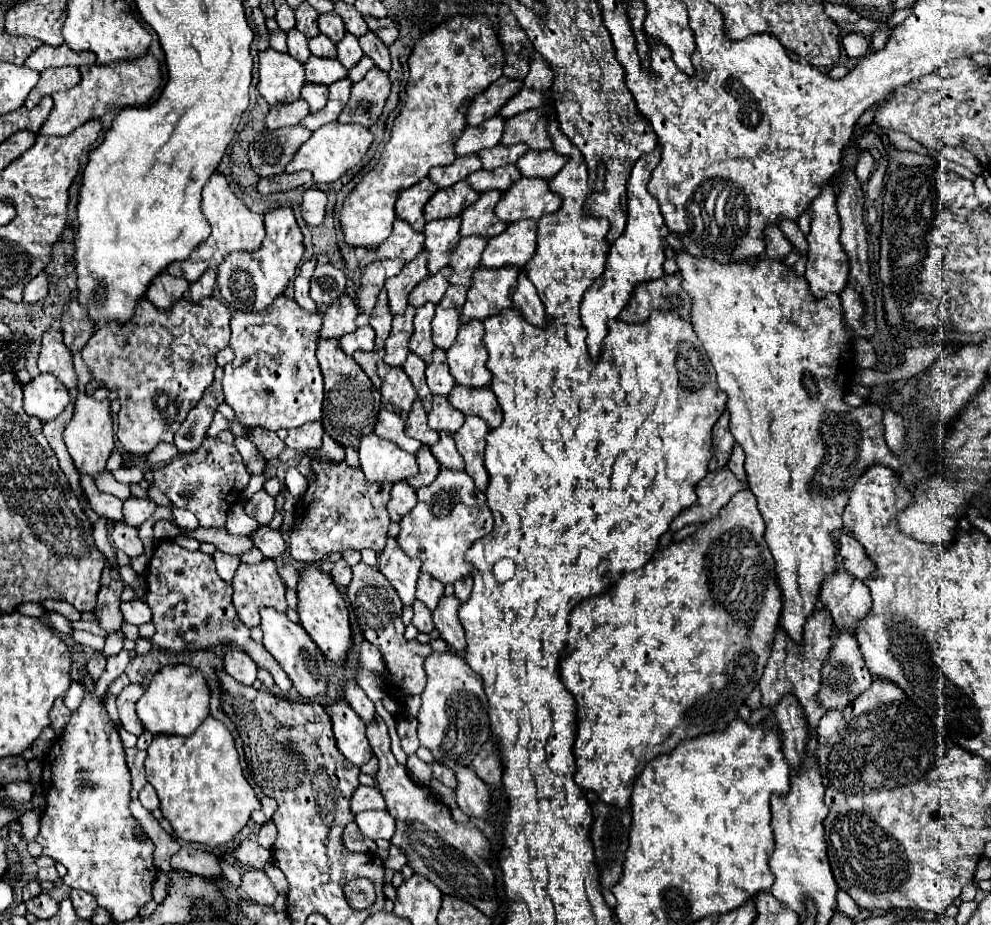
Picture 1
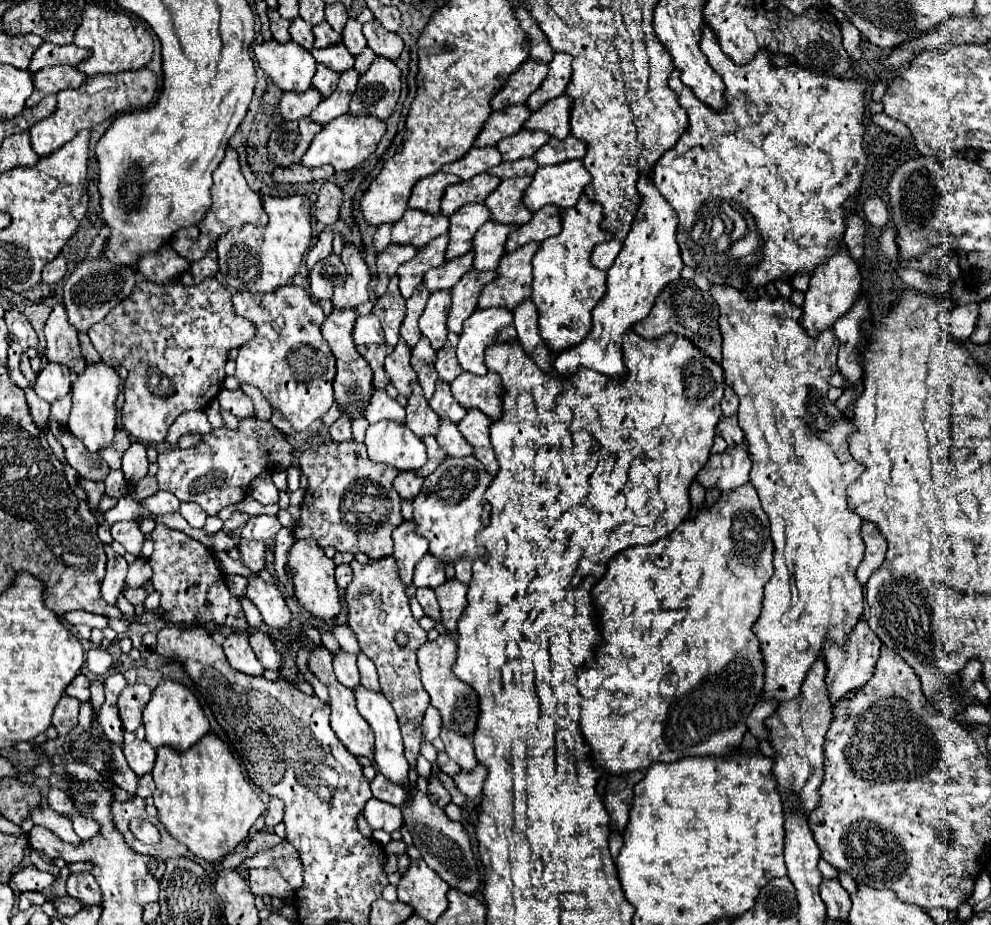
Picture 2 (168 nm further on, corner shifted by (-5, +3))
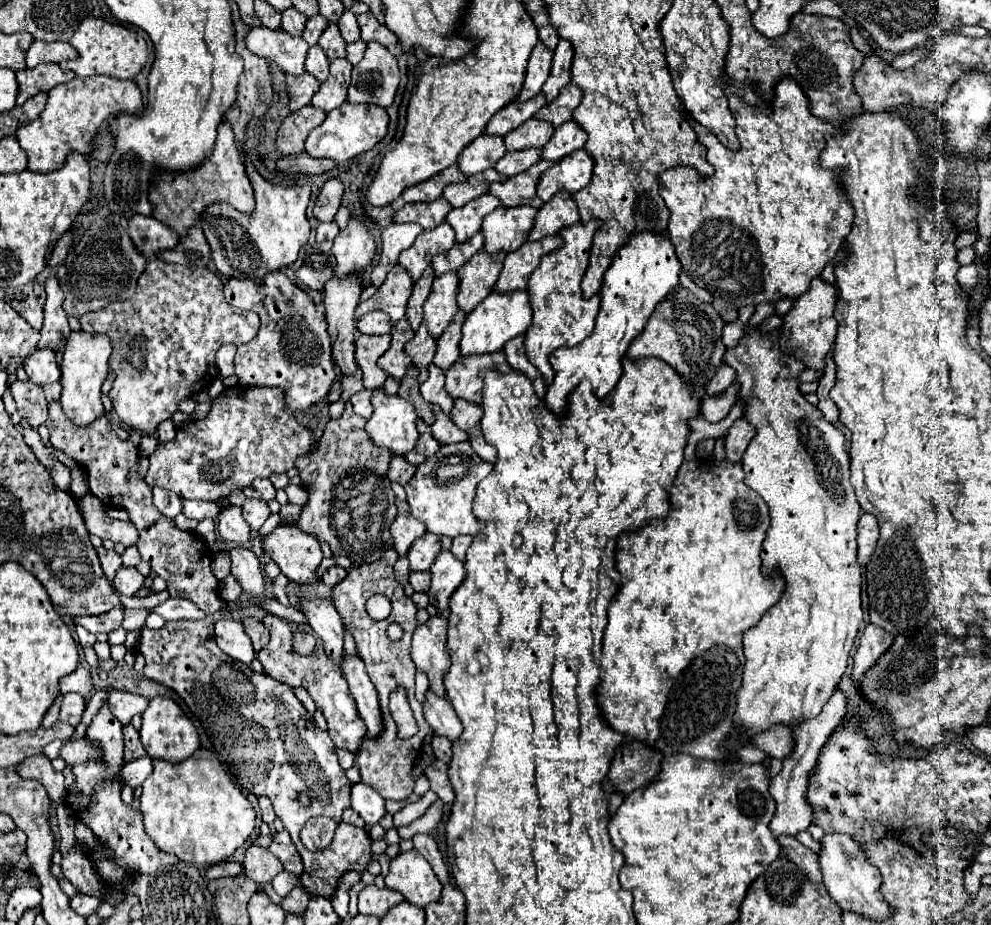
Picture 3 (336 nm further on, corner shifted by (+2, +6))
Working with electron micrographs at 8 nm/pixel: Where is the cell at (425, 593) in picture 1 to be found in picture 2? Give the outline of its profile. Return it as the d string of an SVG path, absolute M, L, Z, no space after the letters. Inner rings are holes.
M425 554L417 566L415 566L415 576L413 576L413 584L417 588L427 586L427 588L437 588L439 584L443 584L445 578L445 566L441 564L441 560L437 560L433 554Z

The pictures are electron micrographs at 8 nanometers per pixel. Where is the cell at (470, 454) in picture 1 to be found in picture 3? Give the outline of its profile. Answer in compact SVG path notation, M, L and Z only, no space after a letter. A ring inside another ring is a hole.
M456 399L452 413L450 413L452 421L468 433L470 437L470 445L472 449L488 463L496 463L496 449L492 445L486 443L486 439L482 437L482 429L480 429L480 419L482 419L482 407L480 405L472 405L464 399Z

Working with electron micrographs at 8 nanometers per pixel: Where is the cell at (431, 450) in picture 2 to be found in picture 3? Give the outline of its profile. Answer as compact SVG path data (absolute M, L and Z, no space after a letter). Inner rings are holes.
M418 421L418 433L420 433L420 437L418 437L416 449L412 449L412 453L408 453L408 457L404 457L412 465L424 463L430 455L436 453L436 449L440 449L440 443L434 441L434 437L430 433L430 427L424 425L424 421Z

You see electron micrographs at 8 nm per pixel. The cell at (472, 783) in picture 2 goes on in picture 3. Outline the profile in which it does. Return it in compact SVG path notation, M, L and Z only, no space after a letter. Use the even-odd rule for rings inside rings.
M434 761L424 773L430 779L432 791L436 791L438 797L444 803L452 803L454 797L456 797L456 793L452 791L452 783L448 781L448 765L442 763L442 761Z

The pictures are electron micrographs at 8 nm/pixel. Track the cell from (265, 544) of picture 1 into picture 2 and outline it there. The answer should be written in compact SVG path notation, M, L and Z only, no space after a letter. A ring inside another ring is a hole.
M253 516L243 528L243 538L271 542L279 532L279 528L281 522L277 520L277 516Z

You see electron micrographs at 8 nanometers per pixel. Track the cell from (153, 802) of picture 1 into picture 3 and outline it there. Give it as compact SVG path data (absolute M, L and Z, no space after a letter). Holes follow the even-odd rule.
M142 757L142 759L136 759L132 763L126 763L120 771L120 777L122 777L124 785L130 785L132 789L138 789L138 787L142 787L142 783L146 781L146 777L150 773L152 773L152 759Z

